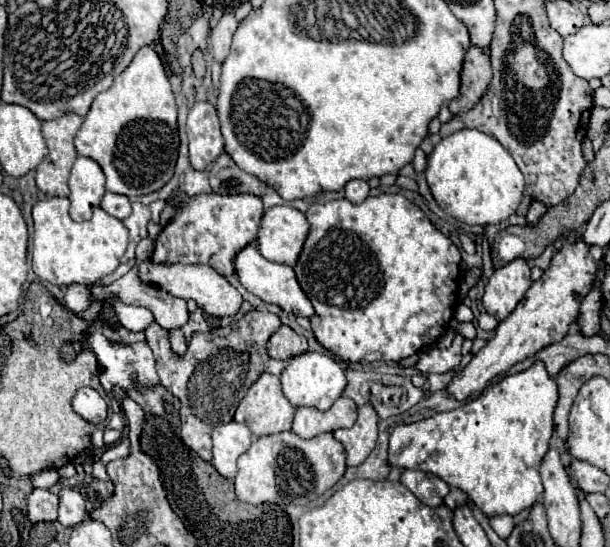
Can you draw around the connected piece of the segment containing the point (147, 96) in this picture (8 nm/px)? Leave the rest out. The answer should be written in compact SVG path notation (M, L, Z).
M152 46L140 48L114 84L94 98L74 146L80 156L98 162L106 176L106 190L114 194L136 198L160 190L172 178L178 158L176 102L162 60Z

